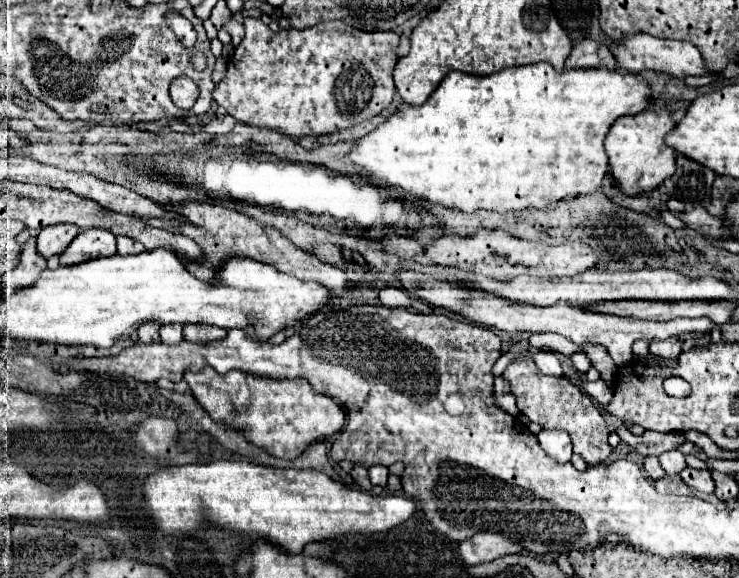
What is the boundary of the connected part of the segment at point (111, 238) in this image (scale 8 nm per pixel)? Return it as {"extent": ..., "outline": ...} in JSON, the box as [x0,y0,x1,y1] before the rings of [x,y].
{"extent":[60,228,116,266],"outline":[[[102,228],[82,230],[70,246],[60,254],[60,266],[88,262],[92,258],[104,258],[116,254],[116,236]]]}

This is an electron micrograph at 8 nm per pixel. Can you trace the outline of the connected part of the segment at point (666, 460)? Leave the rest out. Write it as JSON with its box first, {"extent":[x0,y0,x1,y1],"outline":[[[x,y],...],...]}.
{"extent":[658,450,686,474],"outline":[[[678,450],[662,452],[658,458],[660,458],[660,464],[666,470],[666,474],[680,474],[686,468],[686,456]]]}

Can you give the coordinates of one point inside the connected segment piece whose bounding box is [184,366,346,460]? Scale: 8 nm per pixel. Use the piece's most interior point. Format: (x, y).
(282, 416)

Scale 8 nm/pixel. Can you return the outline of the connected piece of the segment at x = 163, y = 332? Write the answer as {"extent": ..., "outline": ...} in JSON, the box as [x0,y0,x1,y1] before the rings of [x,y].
{"extent":[160,324,184,344],"outline":[[[178,324],[162,326],[162,328],[160,328],[160,338],[162,338],[162,342],[166,342],[166,344],[178,344],[178,342],[182,342],[182,340],[184,340],[182,328],[184,328],[184,326],[178,326]]]}

